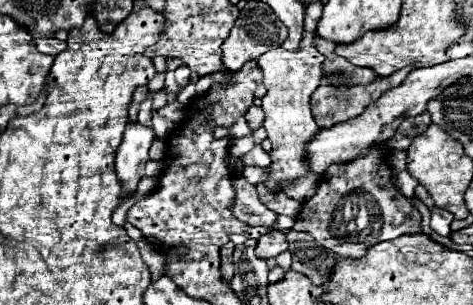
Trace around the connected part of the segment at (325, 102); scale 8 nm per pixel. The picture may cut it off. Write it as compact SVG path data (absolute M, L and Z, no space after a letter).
M402 69L392 77L376 79L370 85L354 85L346 89L334 89L330 85L320 85L312 93L312 115L320 129L330 129L338 123L358 117L370 103L374 103L384 91L400 85L412 69Z

